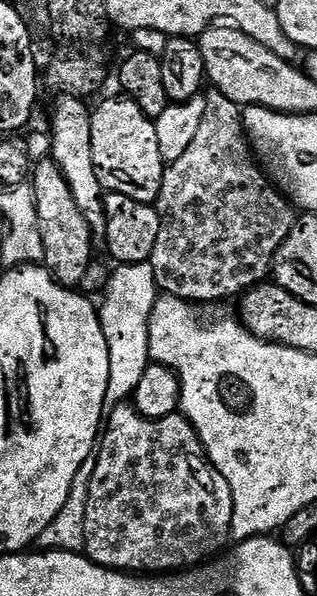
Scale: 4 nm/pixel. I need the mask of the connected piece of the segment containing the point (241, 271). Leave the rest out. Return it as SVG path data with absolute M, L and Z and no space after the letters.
M209 94L198 133L178 160L167 163L160 195L154 203L160 213L158 240L154 240L150 259L154 279L164 294L189 304L235 299L261 285L271 275L272 257L282 248L286 236L290 236L290 228L297 219L297 215L292 214L293 203L270 185L265 171L258 165L244 128L241 107L226 96Z

